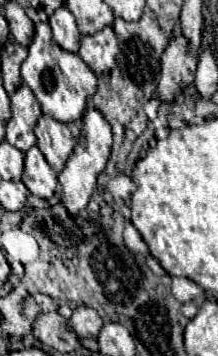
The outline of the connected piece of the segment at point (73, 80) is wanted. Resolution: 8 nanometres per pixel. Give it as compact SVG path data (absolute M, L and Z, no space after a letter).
M49 23L35 25L35 35L29 45L29 55L21 65L21 79L35 93L43 113L63 123L71 123L79 119L87 107L89 97L97 89L95 73L85 65L85 61L77 53L65 51L53 41Z

